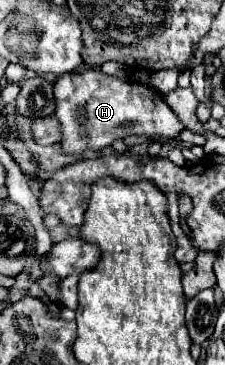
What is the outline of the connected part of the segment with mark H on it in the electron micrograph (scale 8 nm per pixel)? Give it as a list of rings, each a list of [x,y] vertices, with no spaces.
[[[85,69],[61,75],[55,81],[53,91],[57,97],[57,117],[63,131],[63,143],[57,147],[65,153],[101,151],[115,139],[125,139],[129,135],[177,137],[185,129],[173,109],[165,105],[159,91],[137,81],[105,75],[101,69]]]

